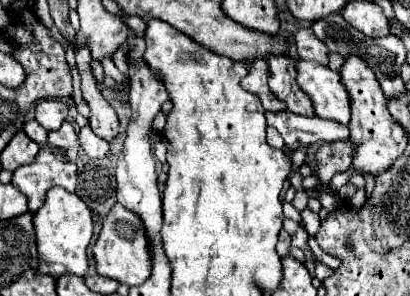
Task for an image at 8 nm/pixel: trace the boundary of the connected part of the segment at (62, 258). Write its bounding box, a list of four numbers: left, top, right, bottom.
[35,187,93,277]

